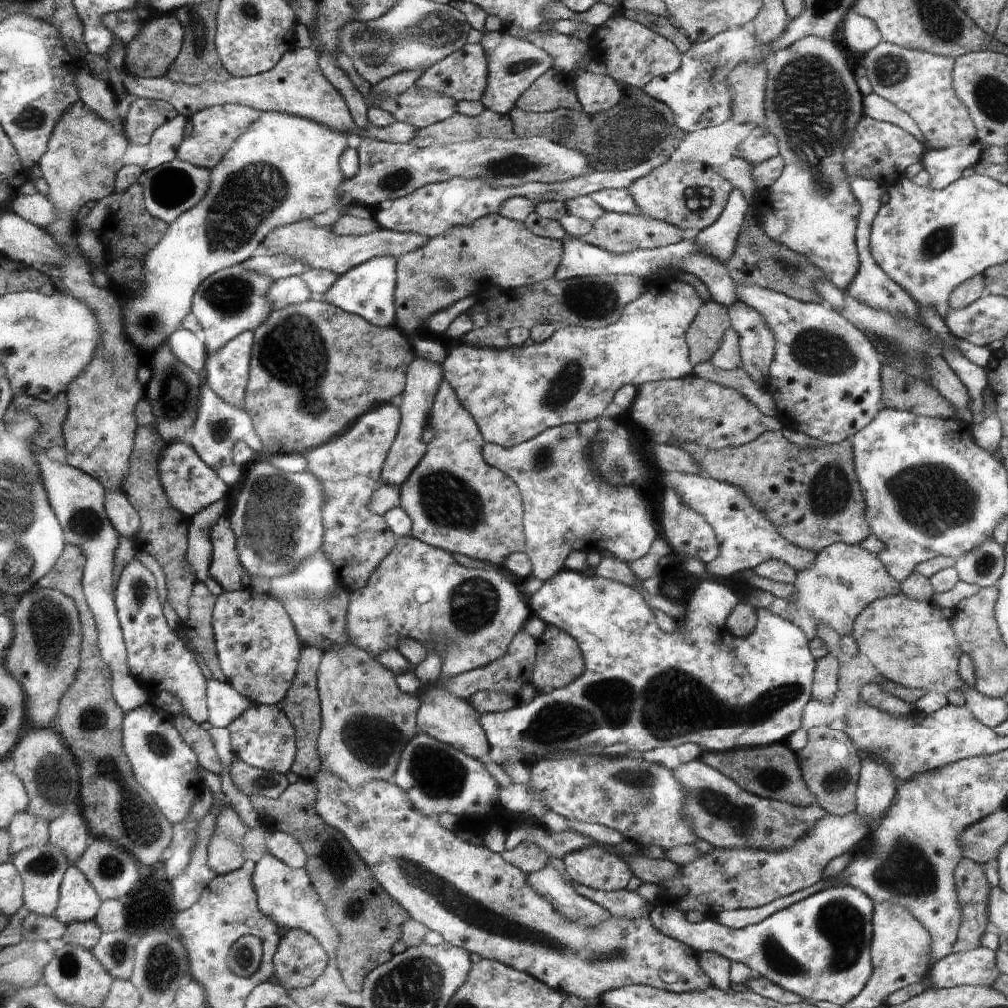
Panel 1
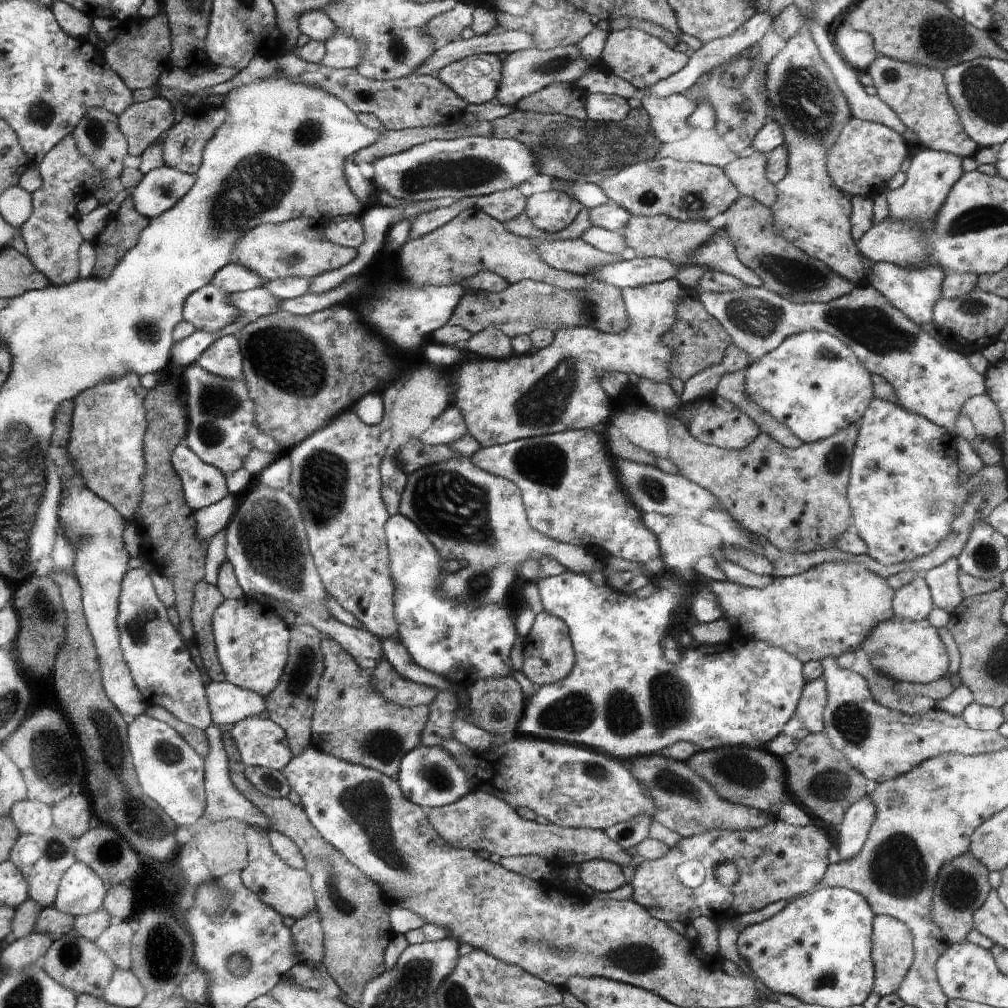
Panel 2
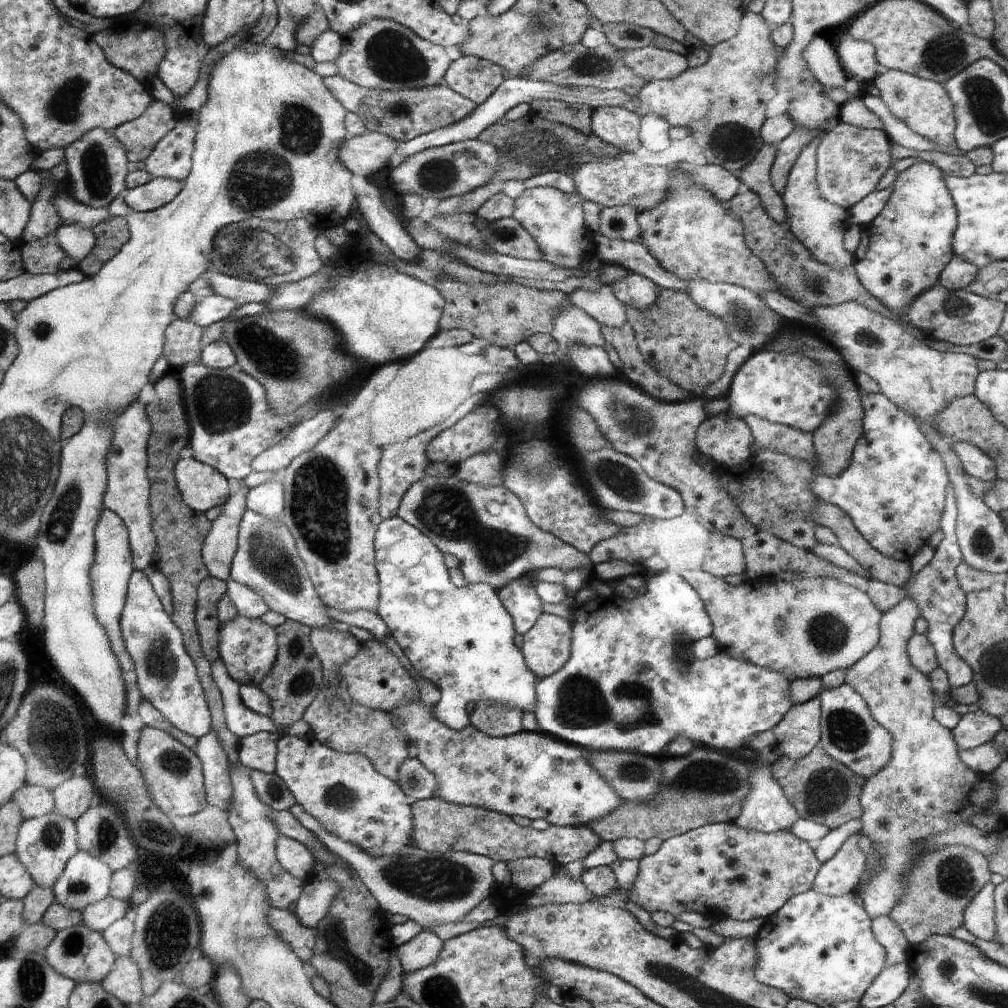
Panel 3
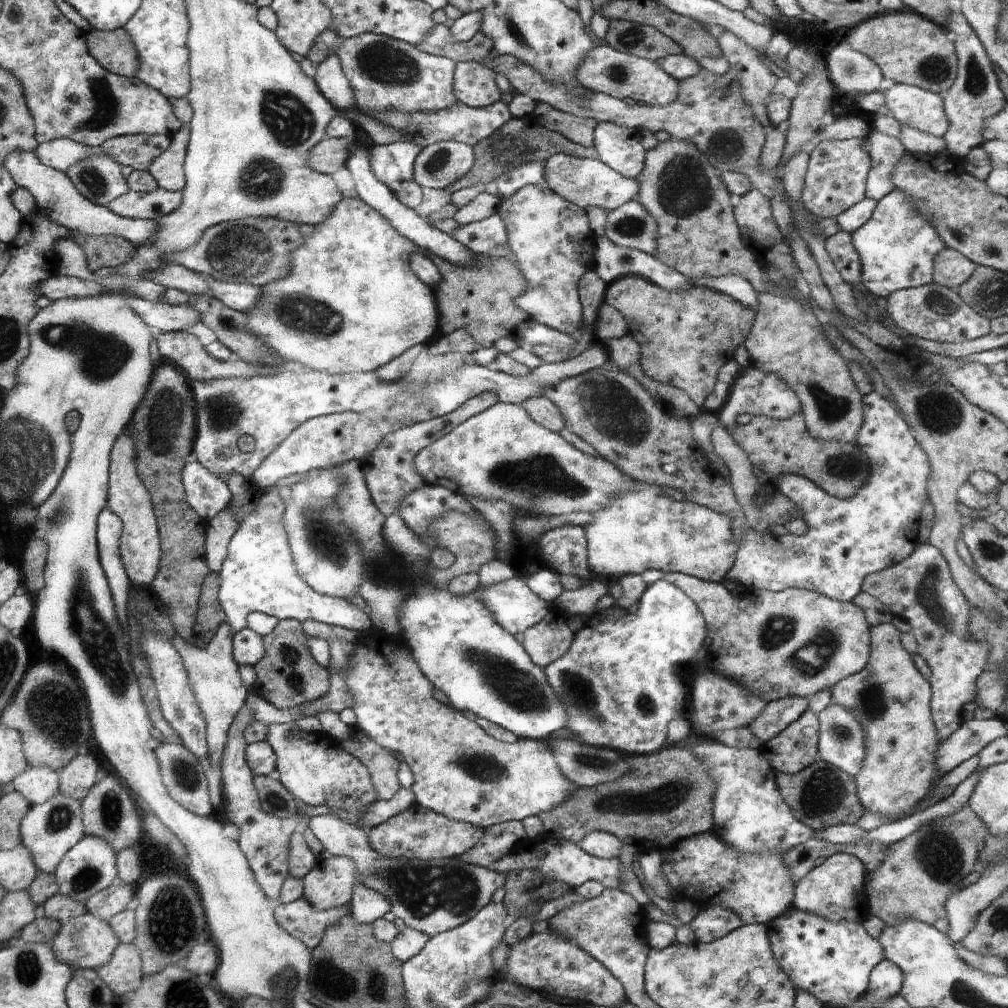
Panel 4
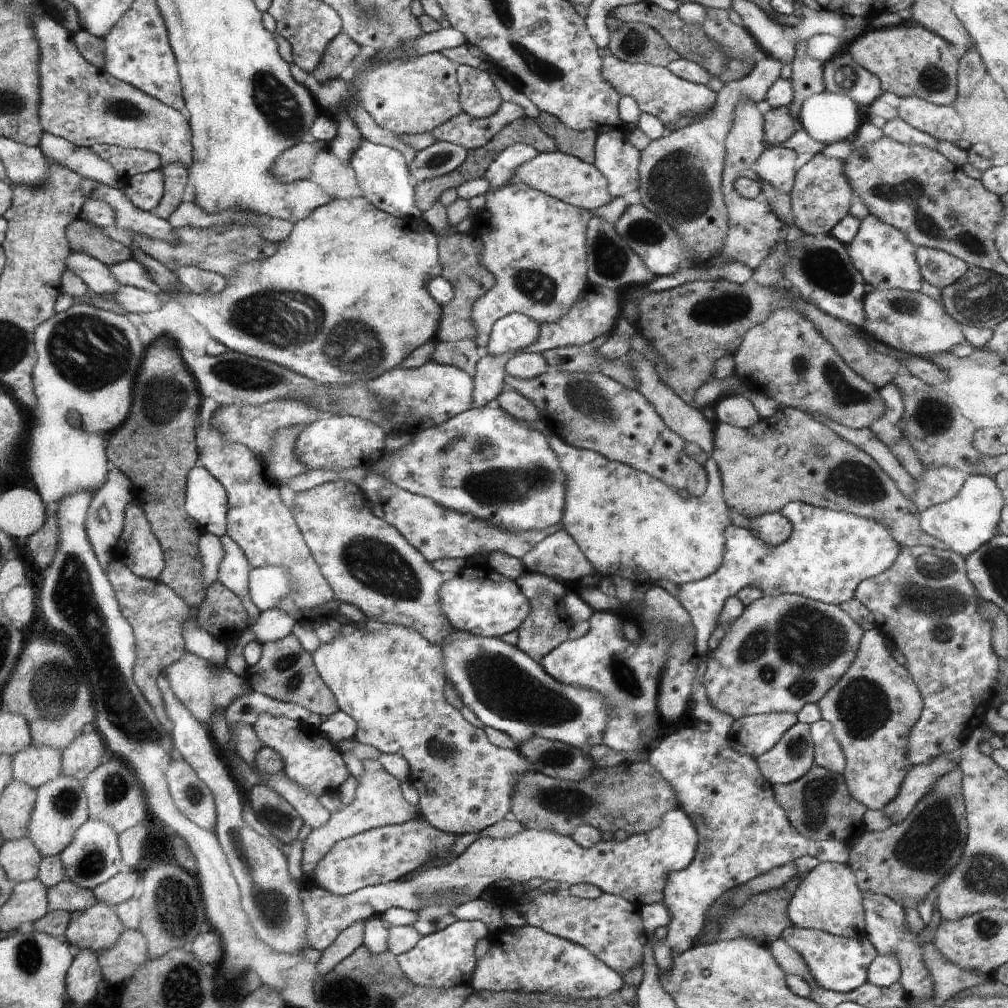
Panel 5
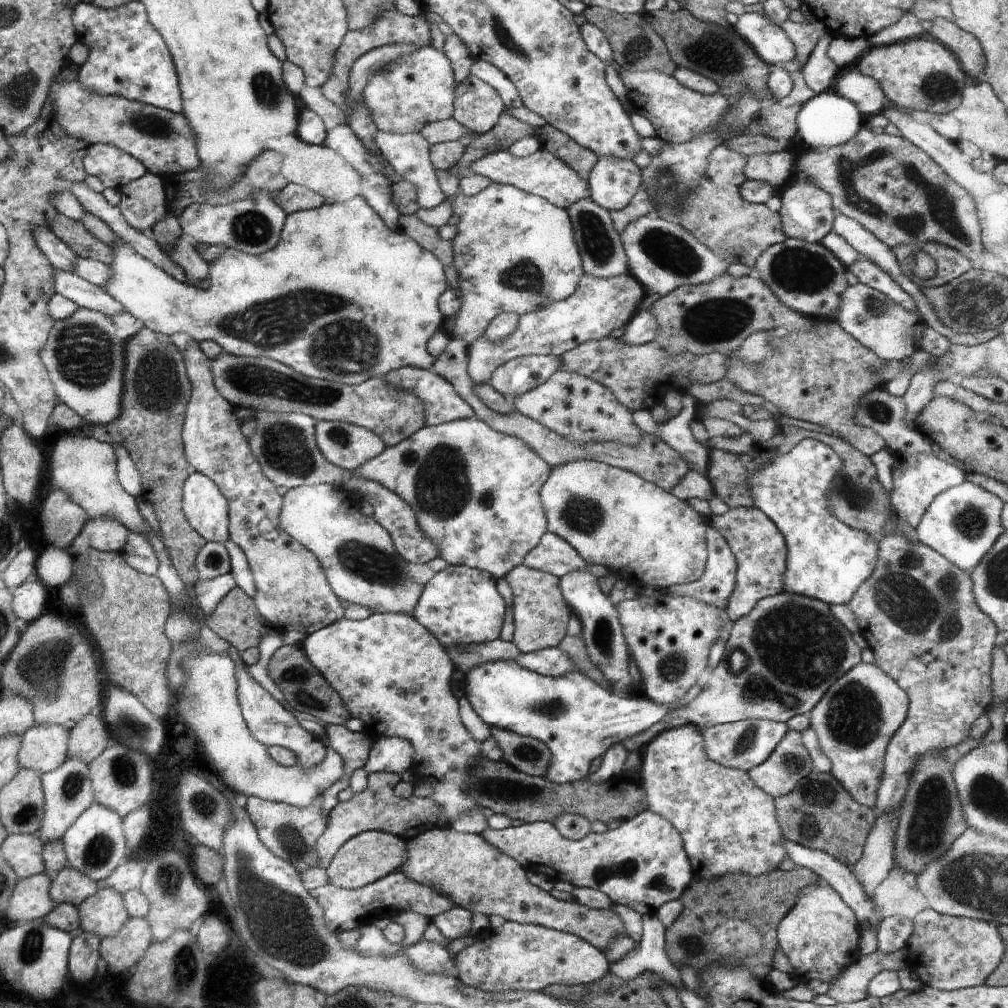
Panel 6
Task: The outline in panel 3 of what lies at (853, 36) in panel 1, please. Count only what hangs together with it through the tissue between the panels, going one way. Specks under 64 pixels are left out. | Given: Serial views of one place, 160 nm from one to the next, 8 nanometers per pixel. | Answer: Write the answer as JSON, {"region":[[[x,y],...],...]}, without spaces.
{"region":[[[848,32],[839,42],[837,55],[848,76],[854,76],[862,82],[874,80],[886,68],[882,68],[874,56],[874,46],[862,40],[854,40]]]}

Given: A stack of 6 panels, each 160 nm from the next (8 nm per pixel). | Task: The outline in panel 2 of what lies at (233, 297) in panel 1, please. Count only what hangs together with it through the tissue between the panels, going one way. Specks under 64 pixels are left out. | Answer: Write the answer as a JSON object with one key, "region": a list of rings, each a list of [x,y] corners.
{"region":[[[208,283],[188,295],[183,306],[183,320],[192,323],[196,331],[216,335],[243,316],[231,301],[225,288]]]}

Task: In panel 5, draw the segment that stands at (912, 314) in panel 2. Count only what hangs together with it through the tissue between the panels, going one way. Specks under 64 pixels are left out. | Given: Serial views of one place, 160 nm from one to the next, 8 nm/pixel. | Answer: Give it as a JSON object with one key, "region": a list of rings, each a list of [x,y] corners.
{"region":[[[867,215],[862,220],[856,237],[845,248],[852,265],[860,272],[865,284],[876,289],[920,291],[923,278],[914,254],[918,247],[908,242],[900,230],[884,226],[884,222],[878,222],[878,218]]]}

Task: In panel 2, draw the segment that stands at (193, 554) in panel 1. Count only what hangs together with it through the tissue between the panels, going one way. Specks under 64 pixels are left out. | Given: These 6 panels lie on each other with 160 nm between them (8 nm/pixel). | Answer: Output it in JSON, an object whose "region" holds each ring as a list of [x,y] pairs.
{"region":[[[228,494],[221,501],[196,511],[195,530],[197,538],[201,539],[201,542],[205,543],[207,548],[214,536],[222,529],[227,528],[227,524],[232,520],[234,508],[236,508],[236,496]]]}

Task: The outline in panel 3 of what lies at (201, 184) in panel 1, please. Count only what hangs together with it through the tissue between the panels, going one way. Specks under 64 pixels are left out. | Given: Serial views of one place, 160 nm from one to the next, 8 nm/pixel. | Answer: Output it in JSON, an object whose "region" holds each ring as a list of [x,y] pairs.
{"region":[[[153,177],[145,185],[126,189],[120,200],[138,212],[150,212],[168,205],[184,188],[185,182],[170,177]]]}

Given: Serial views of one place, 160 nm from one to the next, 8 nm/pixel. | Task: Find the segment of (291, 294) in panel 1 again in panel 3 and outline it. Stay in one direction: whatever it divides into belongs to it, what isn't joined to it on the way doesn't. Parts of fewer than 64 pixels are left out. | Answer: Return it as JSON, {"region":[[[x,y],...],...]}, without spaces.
{"region":[[[212,294],[209,297],[204,297],[200,302],[196,302],[191,315],[186,320],[206,328],[216,321],[222,322],[228,319],[238,307],[244,304],[246,302],[237,298]]]}

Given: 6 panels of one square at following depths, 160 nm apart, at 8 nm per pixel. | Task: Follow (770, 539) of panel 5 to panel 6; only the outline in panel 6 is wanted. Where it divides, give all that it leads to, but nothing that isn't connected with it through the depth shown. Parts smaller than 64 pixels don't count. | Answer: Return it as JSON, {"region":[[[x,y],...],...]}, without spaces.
{"region":[[[732,507],[724,515],[711,514],[710,525],[724,536],[738,563],[735,589],[724,609],[727,618],[735,622],[748,614],[760,599],[785,590],[783,576],[786,570],[787,544],[774,521],[756,507]]]}

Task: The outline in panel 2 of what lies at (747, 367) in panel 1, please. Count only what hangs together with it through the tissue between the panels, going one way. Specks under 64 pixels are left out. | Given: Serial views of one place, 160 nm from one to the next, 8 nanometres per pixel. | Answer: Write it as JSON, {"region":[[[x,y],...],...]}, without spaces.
{"region":[[[867,283],[827,303],[797,303],[764,287],[726,293],[702,291],[698,297],[706,312],[733,338],[732,344],[750,354],[751,364],[797,331],[826,331],[841,338],[872,375],[890,382],[902,408],[927,418],[951,437],[958,438],[955,426],[962,404],[986,391],[984,376],[971,368],[963,353],[944,348]]]}

